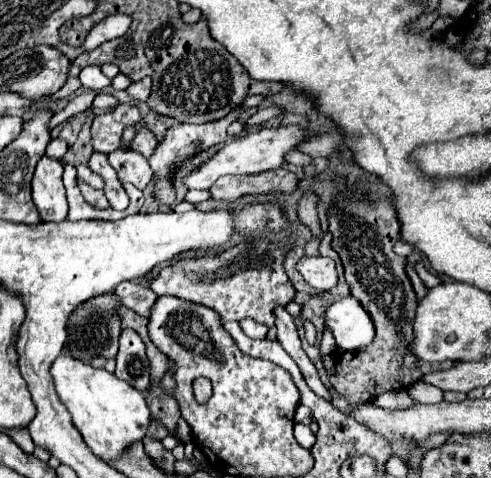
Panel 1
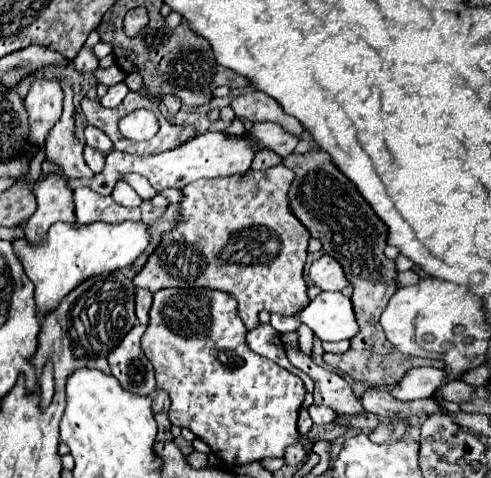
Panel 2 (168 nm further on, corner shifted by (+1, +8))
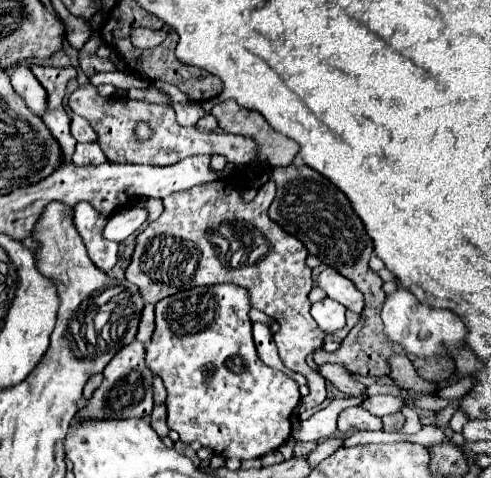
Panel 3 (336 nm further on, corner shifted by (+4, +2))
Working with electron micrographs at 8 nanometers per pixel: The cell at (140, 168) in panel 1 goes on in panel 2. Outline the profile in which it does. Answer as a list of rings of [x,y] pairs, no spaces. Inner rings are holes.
[[[205,132],[205,134],[199,134],[187,140],[187,144],[181,144],[181,148],[171,148],[155,156],[135,156],[135,154],[113,150],[105,160],[103,172],[95,174],[91,180],[69,180],[69,186],[71,188],[89,186],[91,190],[103,196],[109,196],[115,182],[121,178],[121,174],[137,172],[137,174],[143,174],[157,192],[165,188],[185,188],[187,184],[199,178],[217,178],[217,176],[231,176],[231,174],[247,172],[251,168],[255,152],[257,152],[257,144],[249,132],[241,136],[229,136],[223,132]]]

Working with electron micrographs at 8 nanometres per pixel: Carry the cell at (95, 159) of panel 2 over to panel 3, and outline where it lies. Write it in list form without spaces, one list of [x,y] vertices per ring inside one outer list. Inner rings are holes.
[[[96,142],[90,144],[76,144],[76,150],[72,154],[72,162],[78,166],[88,166],[88,164],[102,164],[106,160],[104,152]]]

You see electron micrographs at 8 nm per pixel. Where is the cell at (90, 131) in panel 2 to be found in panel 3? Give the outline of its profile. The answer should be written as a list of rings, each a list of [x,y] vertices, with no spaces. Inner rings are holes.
[[[76,114],[70,116],[70,134],[76,138],[76,142],[96,142],[96,132],[88,124],[88,120]]]

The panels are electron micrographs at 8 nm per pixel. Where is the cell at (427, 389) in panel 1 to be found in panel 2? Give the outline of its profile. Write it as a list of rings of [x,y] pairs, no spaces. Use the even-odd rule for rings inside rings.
[[[453,380],[453,382],[449,382],[449,384],[445,384],[443,388],[441,388],[441,396],[445,398],[445,400],[451,400],[451,402],[463,402],[463,400],[467,400],[467,398],[471,398],[475,392],[473,392],[473,388],[469,386],[469,384],[465,384],[463,380]]]

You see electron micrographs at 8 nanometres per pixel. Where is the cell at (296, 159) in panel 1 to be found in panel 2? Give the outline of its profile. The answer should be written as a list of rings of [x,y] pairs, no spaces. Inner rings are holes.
[[[263,148],[255,154],[255,160],[253,160],[251,168],[271,168],[271,166],[281,164],[281,160],[283,160],[283,156],[279,156],[277,152],[271,152],[271,150]]]

